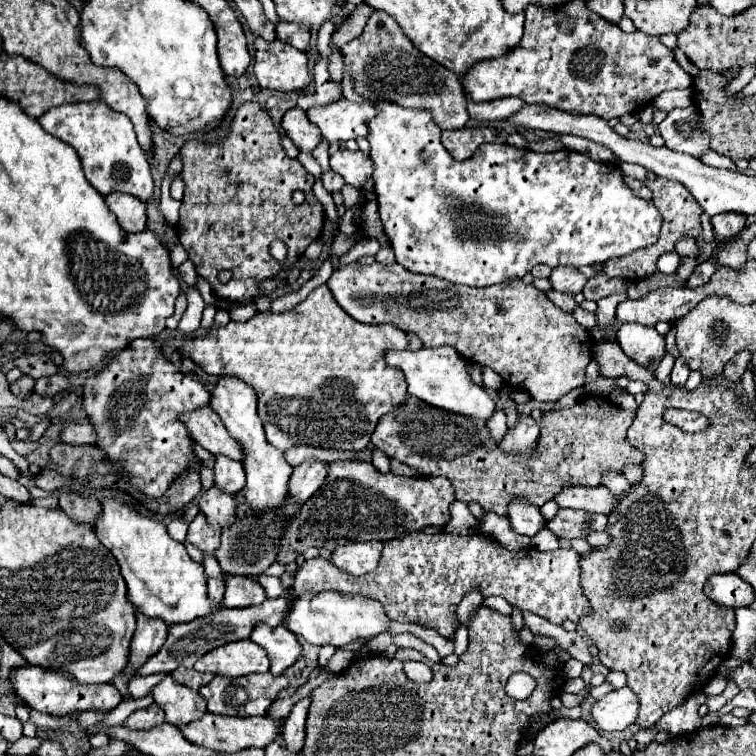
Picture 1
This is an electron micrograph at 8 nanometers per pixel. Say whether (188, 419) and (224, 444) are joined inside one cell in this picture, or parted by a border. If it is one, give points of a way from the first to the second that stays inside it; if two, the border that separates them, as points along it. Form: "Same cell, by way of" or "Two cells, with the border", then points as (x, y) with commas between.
Same cell, by way of (204, 440)

